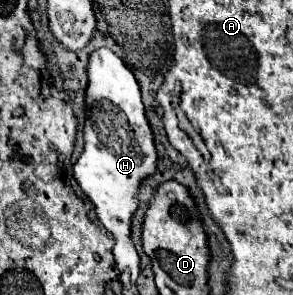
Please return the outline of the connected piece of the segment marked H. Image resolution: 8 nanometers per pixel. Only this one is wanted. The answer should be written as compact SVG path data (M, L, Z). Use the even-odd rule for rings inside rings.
M108 47L96 49L88 59L88 87L86 87L86 121L84 121L84 151L74 163L74 179L84 191L84 195L94 203L98 221L114 235L116 245L112 249L118 269L128 267L130 273L138 273L138 253L130 241L130 219L136 211L136 193L138 185L146 175L152 175L156 171L156 149L152 131L148 125L148 119L144 115L144 105L140 99L140 87L132 75L132 71L124 65L124 61L110 51Z

